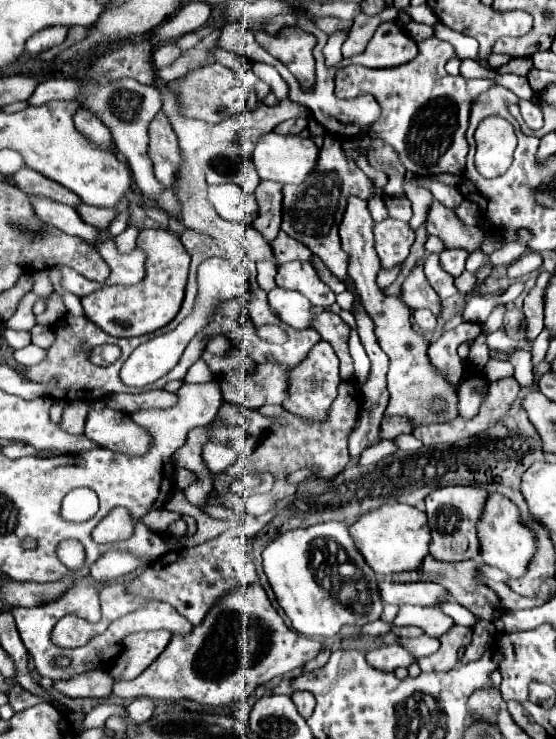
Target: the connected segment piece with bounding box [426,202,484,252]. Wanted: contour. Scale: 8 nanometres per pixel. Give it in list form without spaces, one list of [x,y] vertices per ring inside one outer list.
[[[434,202],[428,212],[428,232],[432,236],[438,236],[444,240],[448,248],[466,248],[468,252],[474,252],[484,242],[484,232],[478,226],[466,226],[462,220],[458,220],[456,212],[450,208],[444,208],[440,202]]]

